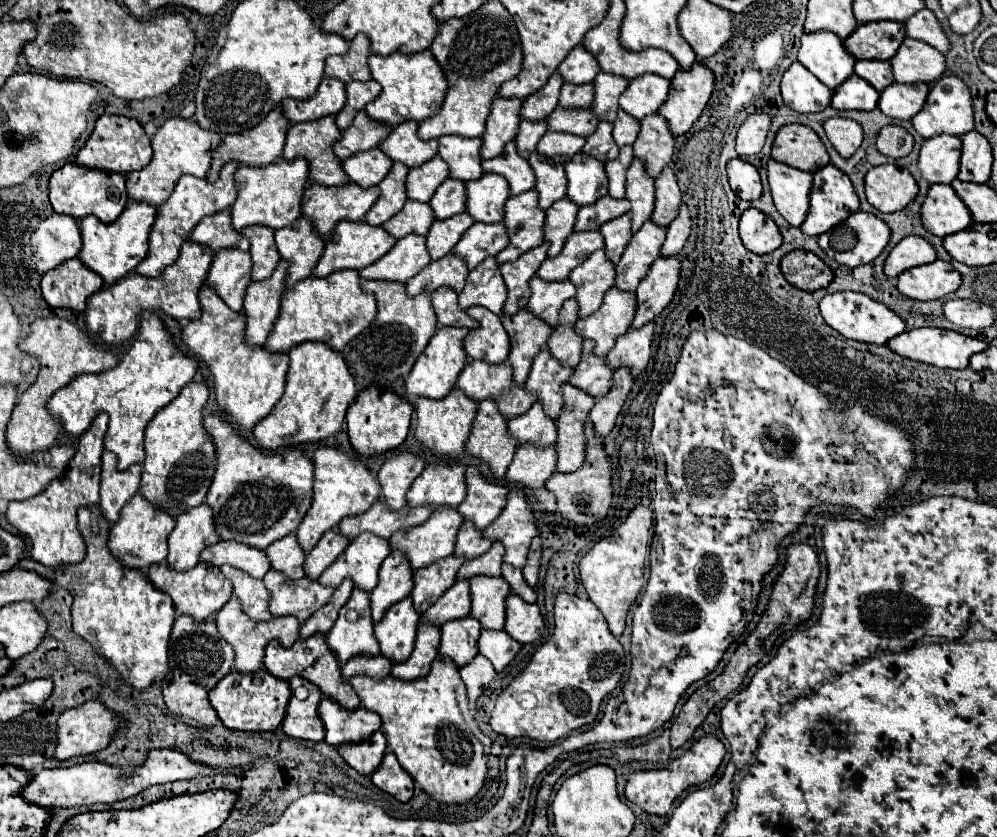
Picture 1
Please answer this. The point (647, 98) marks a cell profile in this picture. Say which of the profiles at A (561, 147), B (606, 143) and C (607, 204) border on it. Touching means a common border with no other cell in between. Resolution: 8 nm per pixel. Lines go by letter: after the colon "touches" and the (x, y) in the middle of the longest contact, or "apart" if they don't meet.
A: apart
B: apart
C: apart

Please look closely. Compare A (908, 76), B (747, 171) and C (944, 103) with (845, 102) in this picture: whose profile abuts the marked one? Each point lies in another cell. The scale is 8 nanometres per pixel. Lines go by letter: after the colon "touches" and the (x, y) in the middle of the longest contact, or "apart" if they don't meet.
A: apart
B: apart
C: apart

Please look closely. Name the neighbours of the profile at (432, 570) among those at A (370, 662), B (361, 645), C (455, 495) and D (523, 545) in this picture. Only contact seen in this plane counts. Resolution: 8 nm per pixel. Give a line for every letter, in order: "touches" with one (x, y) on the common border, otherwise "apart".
A: apart
B: apart
C: apart
D: apart

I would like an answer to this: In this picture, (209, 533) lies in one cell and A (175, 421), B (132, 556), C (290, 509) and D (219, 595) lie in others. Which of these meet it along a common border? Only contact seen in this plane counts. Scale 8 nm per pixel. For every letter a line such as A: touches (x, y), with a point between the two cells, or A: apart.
A: touches (190, 507)
B: touches (167, 539)
C: touches (213, 519)
D: touches (178, 569)

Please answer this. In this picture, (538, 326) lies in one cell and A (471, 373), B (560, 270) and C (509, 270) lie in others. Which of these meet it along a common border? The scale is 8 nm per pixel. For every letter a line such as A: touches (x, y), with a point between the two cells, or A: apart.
A: touches (512, 374)
B: apart
C: touches (516, 312)

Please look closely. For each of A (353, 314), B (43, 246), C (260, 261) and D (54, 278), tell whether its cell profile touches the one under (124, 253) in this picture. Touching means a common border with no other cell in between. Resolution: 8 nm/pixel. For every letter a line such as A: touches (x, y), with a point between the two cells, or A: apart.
A: apart
B: touches (81, 237)
C: apart
D: touches (92, 270)

